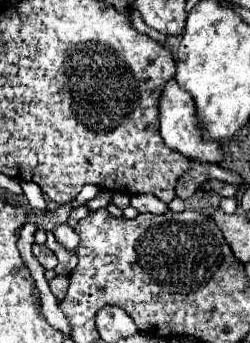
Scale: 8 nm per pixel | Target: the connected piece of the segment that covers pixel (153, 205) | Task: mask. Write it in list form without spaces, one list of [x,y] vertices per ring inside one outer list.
[[[139,194],[131,198],[131,206],[135,206],[139,212],[153,212],[153,214],[165,214],[169,208],[165,202],[151,194]]]

